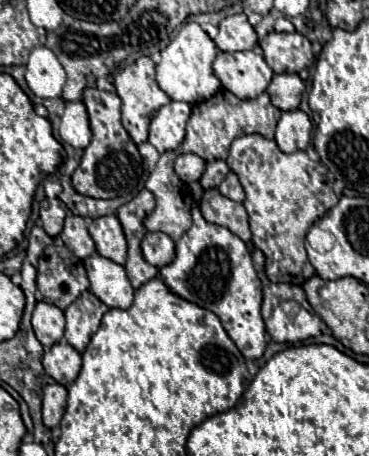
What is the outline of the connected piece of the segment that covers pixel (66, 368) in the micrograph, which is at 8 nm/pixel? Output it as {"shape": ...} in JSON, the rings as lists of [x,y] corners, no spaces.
{"shape":[[[57,342],[55,346],[45,350],[43,368],[47,376],[67,388],[81,370],[81,354],[73,350],[67,342]]]}

